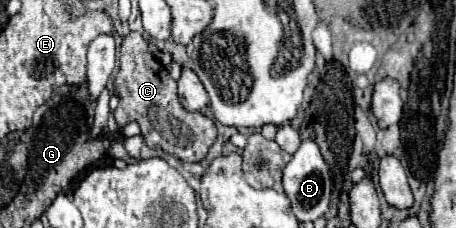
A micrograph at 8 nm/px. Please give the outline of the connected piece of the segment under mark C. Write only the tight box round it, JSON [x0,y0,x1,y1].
[115,31,217,161]

